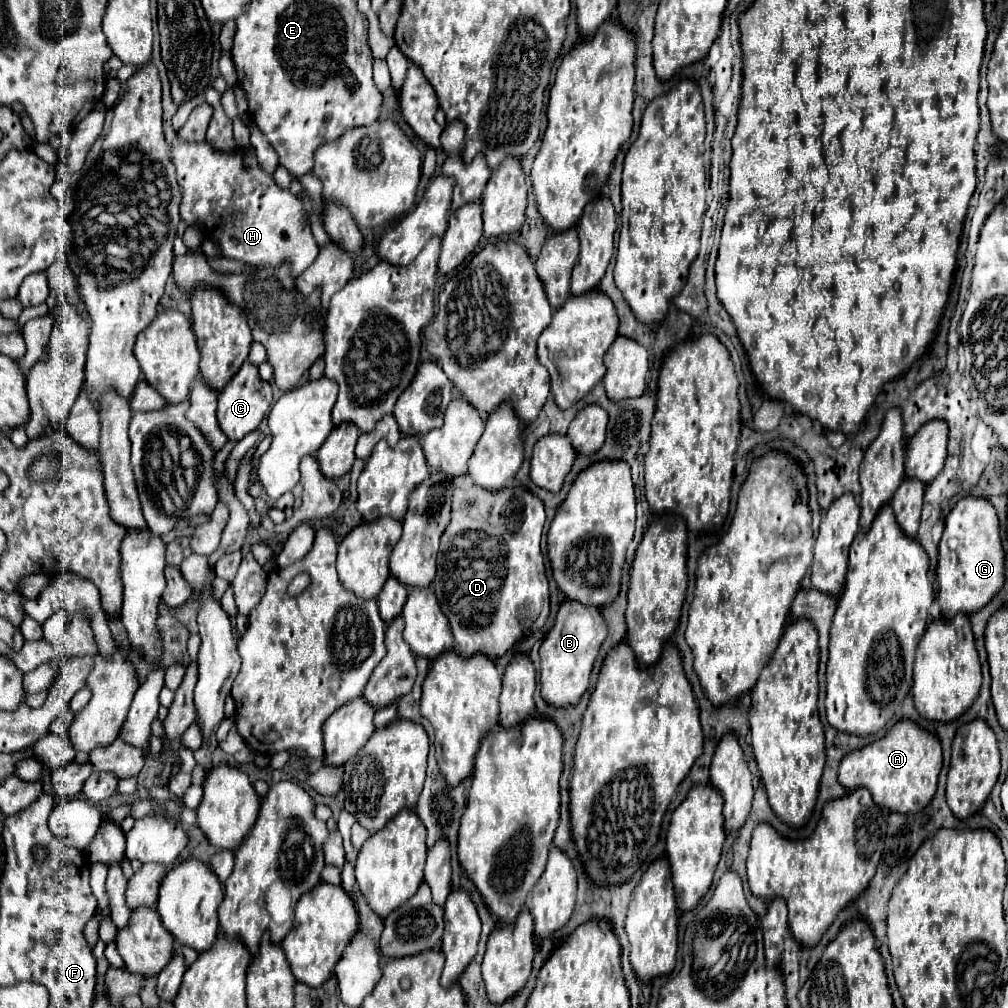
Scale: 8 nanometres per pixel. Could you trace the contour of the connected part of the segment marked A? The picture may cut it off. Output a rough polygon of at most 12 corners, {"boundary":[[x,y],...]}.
{"boundary":[[913,720],[841,760],[845,790],[889,812],[935,796],[941,744]]}

